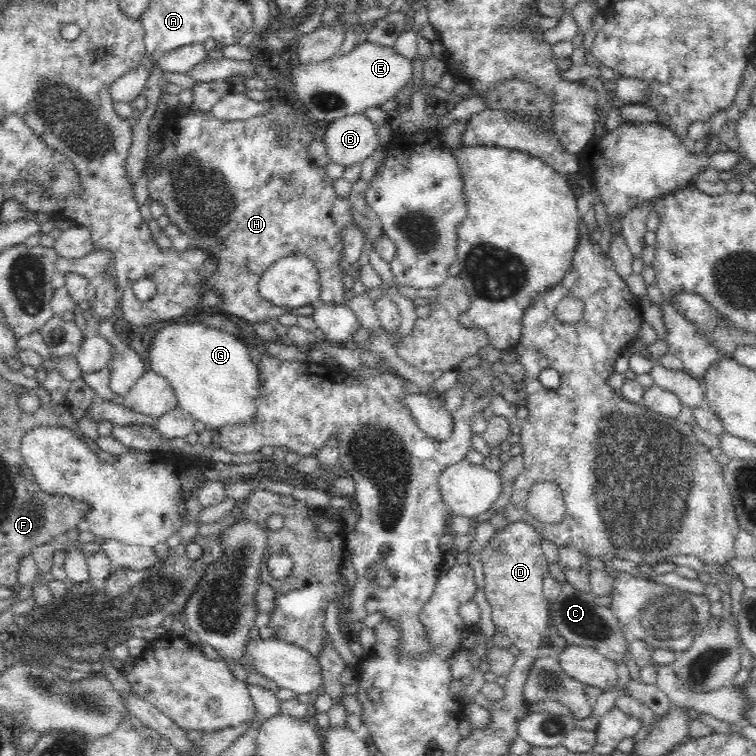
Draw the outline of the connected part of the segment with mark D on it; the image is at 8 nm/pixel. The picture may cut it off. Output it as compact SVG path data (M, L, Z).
M523 520L510 522L496 530L486 548L479 554L483 565L484 591L491 609L495 630L506 634L522 653L543 646L542 639L550 626L549 600L543 593L544 578L549 576L548 561L542 551L538 532Z

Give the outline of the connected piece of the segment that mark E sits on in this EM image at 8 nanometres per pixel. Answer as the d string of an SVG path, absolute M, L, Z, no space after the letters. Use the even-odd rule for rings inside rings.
M366 41L356 43L348 54L339 54L322 63L295 66L289 78L293 85L288 91L302 101L308 114L314 120L332 121L348 114L364 114L395 99L412 78L419 79L419 68L393 48Z

